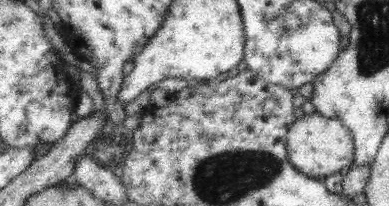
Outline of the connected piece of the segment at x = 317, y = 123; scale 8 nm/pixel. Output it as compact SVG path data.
M316 112L296 118L286 132L286 155L294 168L306 176L325 177L352 165L354 145L352 133L334 118L326 118Z

